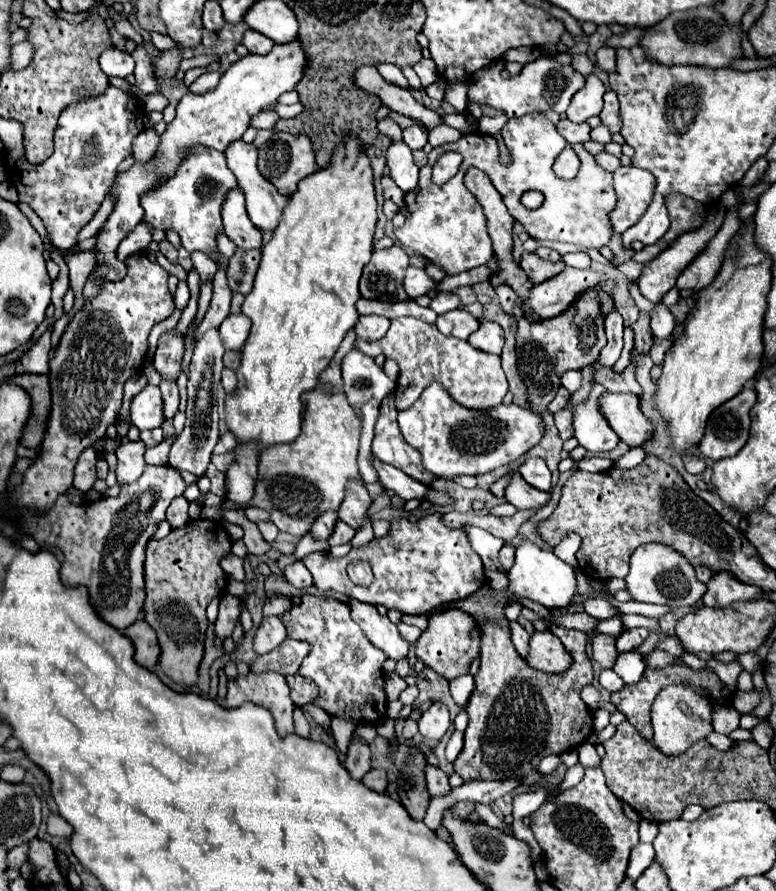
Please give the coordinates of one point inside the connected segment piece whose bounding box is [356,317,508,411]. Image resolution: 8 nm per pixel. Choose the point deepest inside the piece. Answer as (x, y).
(475, 378)

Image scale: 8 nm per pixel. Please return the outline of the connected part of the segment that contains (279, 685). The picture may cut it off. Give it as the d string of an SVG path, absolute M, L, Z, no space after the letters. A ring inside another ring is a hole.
M246 673L228 679L228 695L226 707L238 707L246 701L258 703L276 717L276 729L280 735L294 733L292 711L294 703L290 699L290 689L286 679L280 673Z

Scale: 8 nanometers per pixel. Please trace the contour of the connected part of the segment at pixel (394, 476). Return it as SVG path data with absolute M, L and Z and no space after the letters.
M372 459L372 463L374 463L374 467L376 467L378 475L380 475L380 483L386 489L394 491L402 499L420 499L420 501L426 499L426 495L430 491L428 485L424 485L424 483L408 477L406 473L402 473L400 469L394 469L392 465L386 465L386 463L374 461L374 459Z

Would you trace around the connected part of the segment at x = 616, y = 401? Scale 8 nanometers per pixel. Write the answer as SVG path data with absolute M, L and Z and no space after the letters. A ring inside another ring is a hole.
M606 391L600 397L598 405L602 417L624 443L628 443L630 447L642 447L648 441L652 425L642 415L636 395Z

